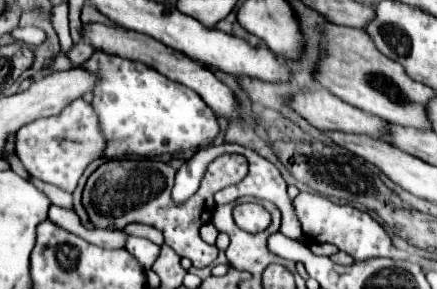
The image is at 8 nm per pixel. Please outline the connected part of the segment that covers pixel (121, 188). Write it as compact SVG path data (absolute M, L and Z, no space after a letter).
M219 155L209 163L209 169L203 175L203 181L195 195L185 205L173 205L173 167L155 161L155 159L111 159L105 161L85 183L83 189L83 207L89 215L89 221L97 229L123 229L129 223L145 223L157 227L165 235L165 243L179 255L189 257L193 267L201 269L211 265L217 259L217 247L205 243L199 237L199 227L209 223L213 217L213 195L229 185L239 183L247 175L247 161L243 155Z

